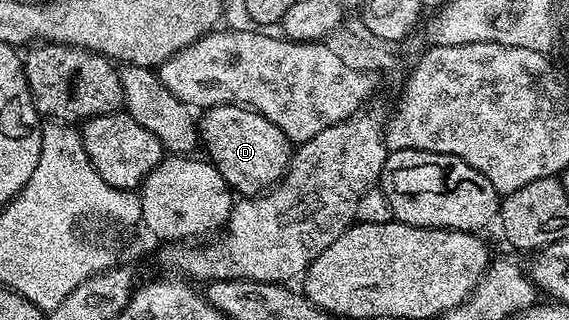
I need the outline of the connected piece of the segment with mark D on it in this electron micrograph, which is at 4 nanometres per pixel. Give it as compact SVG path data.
M217 104L204 109L199 116L199 140L203 148L205 144L204 155L209 163L223 174L230 189L242 197L259 196L272 188L285 175L295 151L275 122L267 122L263 114L239 104Z

